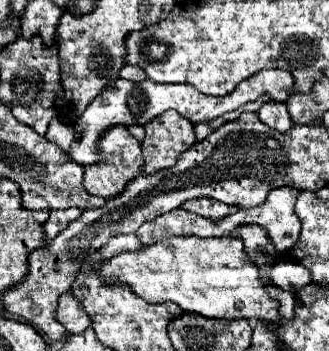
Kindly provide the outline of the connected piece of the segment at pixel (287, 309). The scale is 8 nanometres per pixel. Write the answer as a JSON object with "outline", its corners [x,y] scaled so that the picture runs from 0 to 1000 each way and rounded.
{"outline":[[[818,806],[812,812],[812,829],[848,858],[848,880],[854,880],[854,892],[860,892],[860,915],[878,915],[884,903],[891,903],[891,875],[897,875],[897,846],[891,846],[891,835],[884,829],[866,829],[866,823],[854,823],[854,818],[836,818],[830,806]]]}

